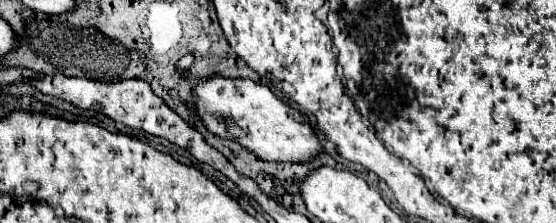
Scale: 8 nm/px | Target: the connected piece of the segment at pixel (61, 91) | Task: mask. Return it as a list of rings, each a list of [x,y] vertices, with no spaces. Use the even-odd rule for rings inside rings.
[[[58,74],[54,76],[54,80],[50,80],[48,76],[42,76],[42,94],[48,94],[48,96],[54,96],[54,98],[60,98],[60,100],[66,100],[70,104],[74,104],[76,108],[82,108],[82,110],[90,110],[94,108],[96,112],[102,112],[104,116],[108,116],[110,120],[114,122],[120,122],[120,124],[126,124],[130,128],[136,128],[136,130],[144,130],[148,134],[154,134],[154,136],[160,136],[160,138],[166,138],[170,140],[172,144],[188,150],[192,156],[196,156],[200,162],[220,170],[222,174],[226,174],[244,194],[256,198],[256,192],[258,192],[258,184],[240,174],[216,148],[212,148],[200,132],[196,132],[192,126],[188,126],[176,112],[172,112],[164,102],[162,98],[158,98],[152,88],[144,82],[144,80],[124,80],[124,82],[98,82],[98,80],[90,80],[90,78],[68,78],[64,74]]]

